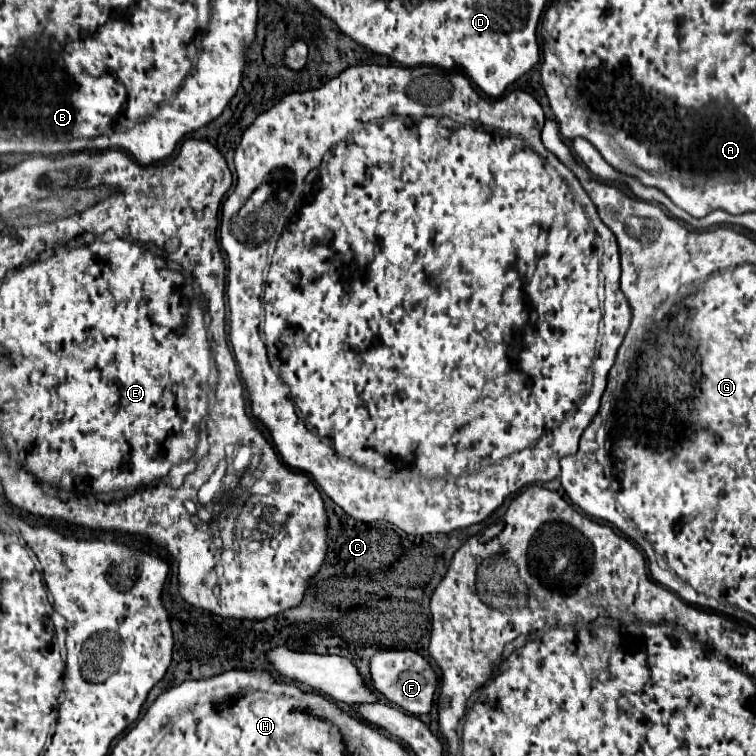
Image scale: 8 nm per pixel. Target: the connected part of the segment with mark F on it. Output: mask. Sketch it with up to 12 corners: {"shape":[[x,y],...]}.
{"shape":[[411,650],[371,658],[373,688],[401,710],[431,712],[439,676]]}

